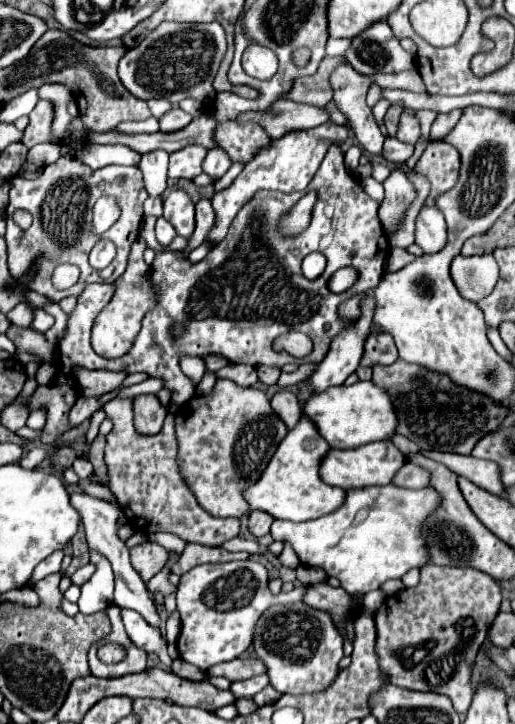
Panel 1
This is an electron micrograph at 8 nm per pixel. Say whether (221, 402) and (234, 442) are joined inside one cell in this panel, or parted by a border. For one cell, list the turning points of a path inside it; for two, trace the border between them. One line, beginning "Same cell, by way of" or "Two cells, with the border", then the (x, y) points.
Same cell, by way of (217, 423)

